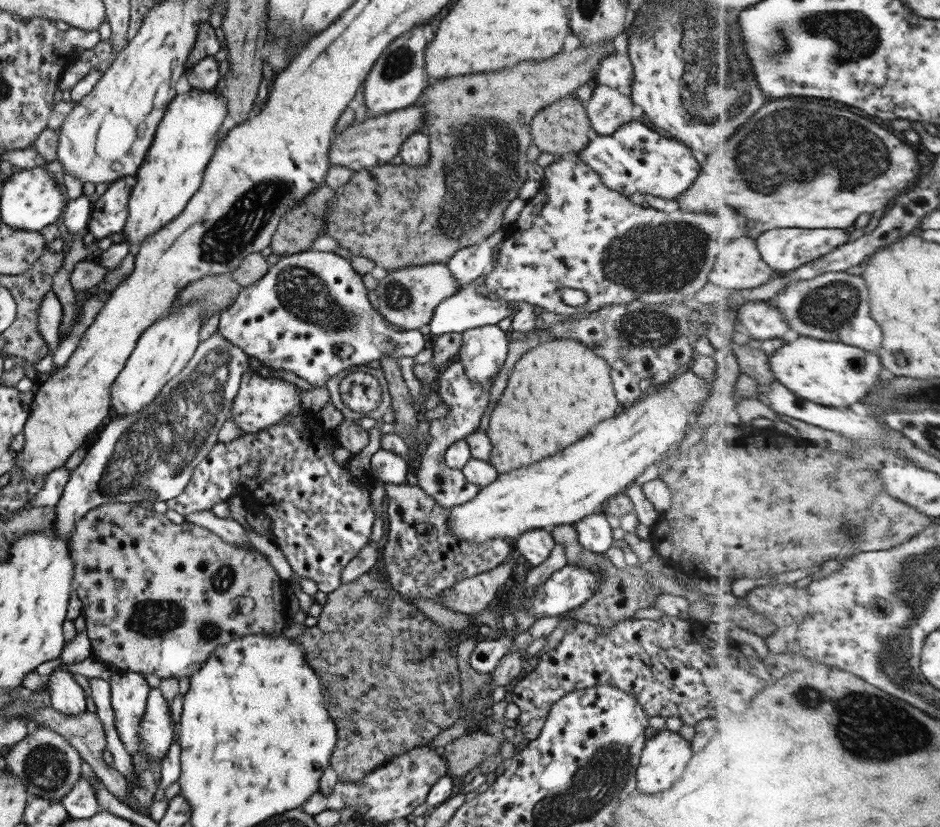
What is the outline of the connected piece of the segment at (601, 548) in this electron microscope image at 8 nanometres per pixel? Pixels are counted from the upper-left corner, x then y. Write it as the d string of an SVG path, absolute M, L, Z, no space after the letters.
M603 513L591 514L573 524L577 542L595 554L603 554L612 545L612 530Z

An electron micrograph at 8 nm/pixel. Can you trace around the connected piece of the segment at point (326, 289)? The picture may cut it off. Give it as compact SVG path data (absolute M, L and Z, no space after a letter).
M310 248L279 257L255 284L242 287L234 301L218 315L216 332L248 357L256 358L273 369L274 373L293 372L314 387L324 386L329 378L349 366L379 361L382 356L397 360L403 356L413 357L429 341L418 330L398 331L398 328L387 327L384 318L369 304L361 275L353 271L349 261L331 252L312 251Z

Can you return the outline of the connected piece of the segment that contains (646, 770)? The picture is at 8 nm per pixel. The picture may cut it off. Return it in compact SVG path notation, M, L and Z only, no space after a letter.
M659 729L643 743L635 767L635 786L642 793L658 793L670 787L692 755L690 742L676 732Z

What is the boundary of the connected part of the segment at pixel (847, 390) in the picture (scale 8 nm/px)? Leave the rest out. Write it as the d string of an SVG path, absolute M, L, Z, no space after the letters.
M796 335L770 357L770 372L797 396L831 407L857 407L878 382L884 364L878 353L851 346Z

